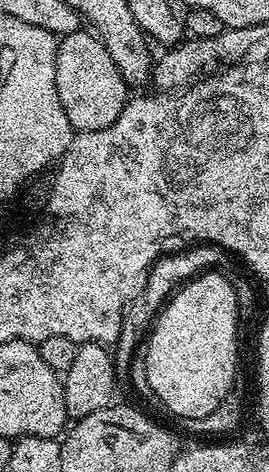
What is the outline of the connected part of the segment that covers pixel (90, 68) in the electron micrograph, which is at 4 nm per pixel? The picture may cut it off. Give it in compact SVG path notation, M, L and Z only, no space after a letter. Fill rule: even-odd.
M82 27L57 40L54 79L63 113L75 132L98 131L110 126L130 99L130 87L122 79L104 44L91 30Z

